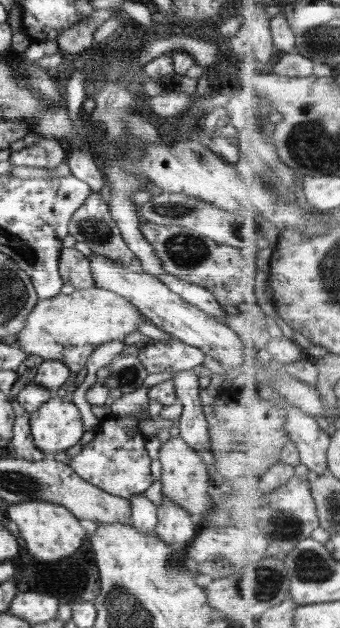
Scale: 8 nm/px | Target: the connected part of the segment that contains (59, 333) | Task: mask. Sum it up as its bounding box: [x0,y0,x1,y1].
[18,285,145,396]

